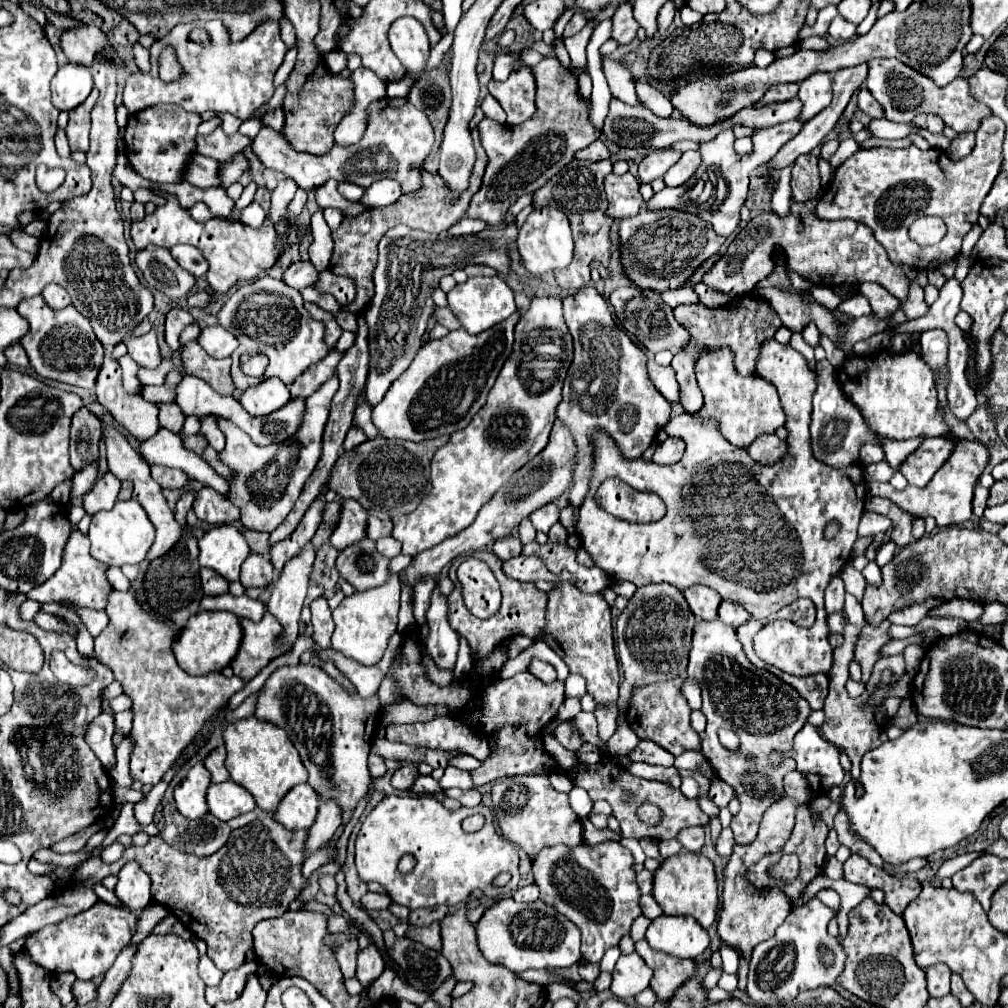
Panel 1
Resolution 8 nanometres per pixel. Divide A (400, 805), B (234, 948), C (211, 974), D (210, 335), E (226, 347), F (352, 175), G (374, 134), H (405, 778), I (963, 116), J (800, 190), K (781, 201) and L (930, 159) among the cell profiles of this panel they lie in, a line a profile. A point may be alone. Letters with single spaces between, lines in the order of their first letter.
A
B
C
D E
F G
H
I
J
K
L

